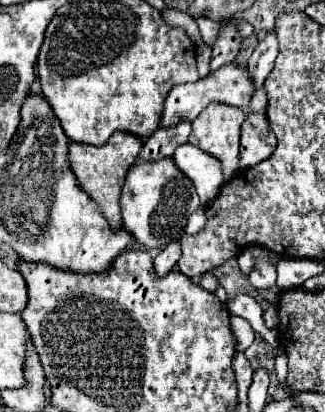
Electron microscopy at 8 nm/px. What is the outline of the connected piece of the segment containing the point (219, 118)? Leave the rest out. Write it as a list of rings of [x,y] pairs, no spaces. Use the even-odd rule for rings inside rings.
[[[224,103],[208,105],[192,123],[190,141],[192,145],[212,153],[224,167],[224,177],[230,181],[238,171],[240,159],[240,125],[244,121],[244,111]]]

